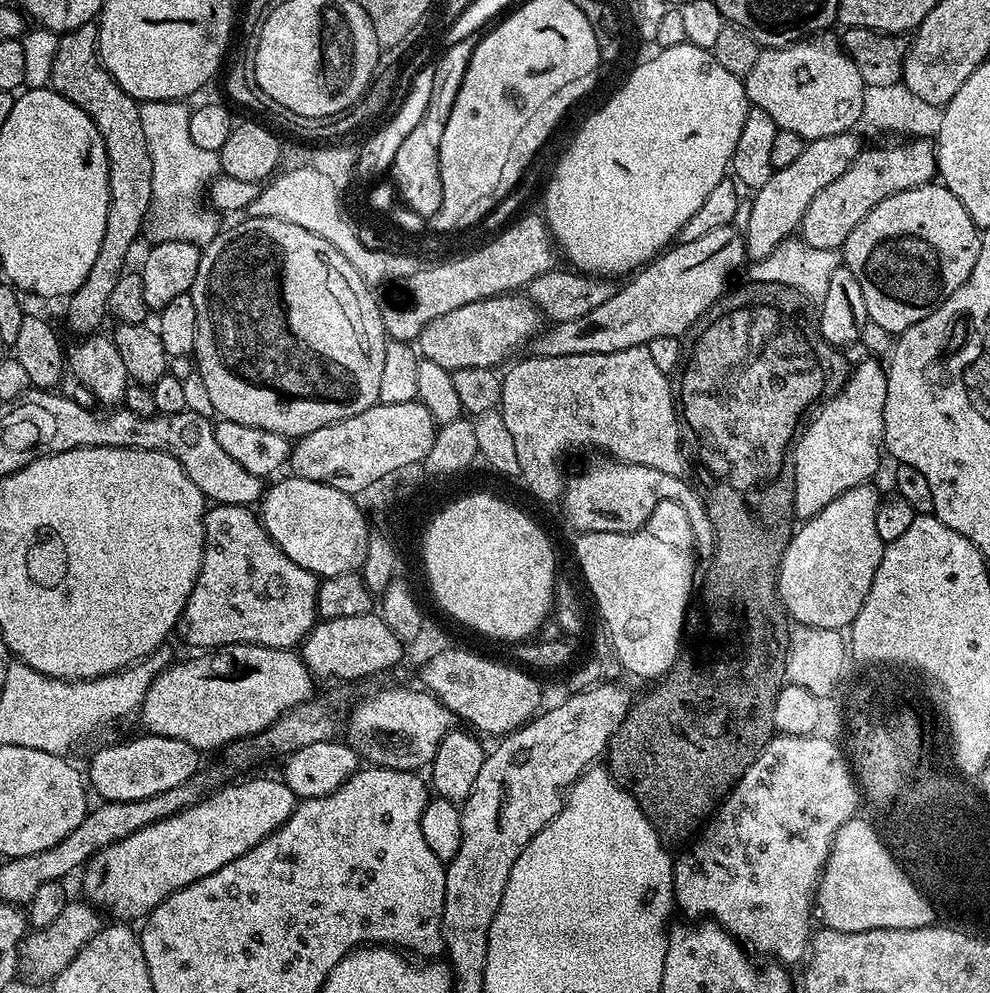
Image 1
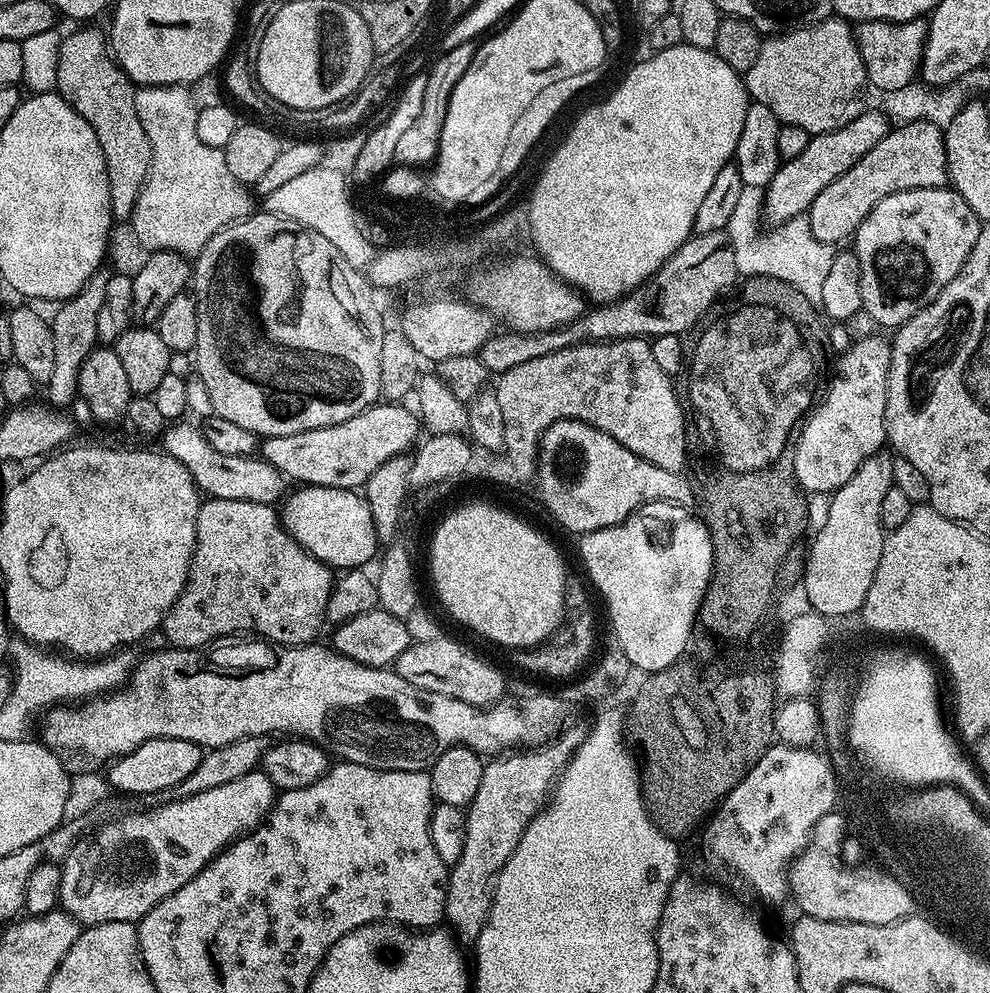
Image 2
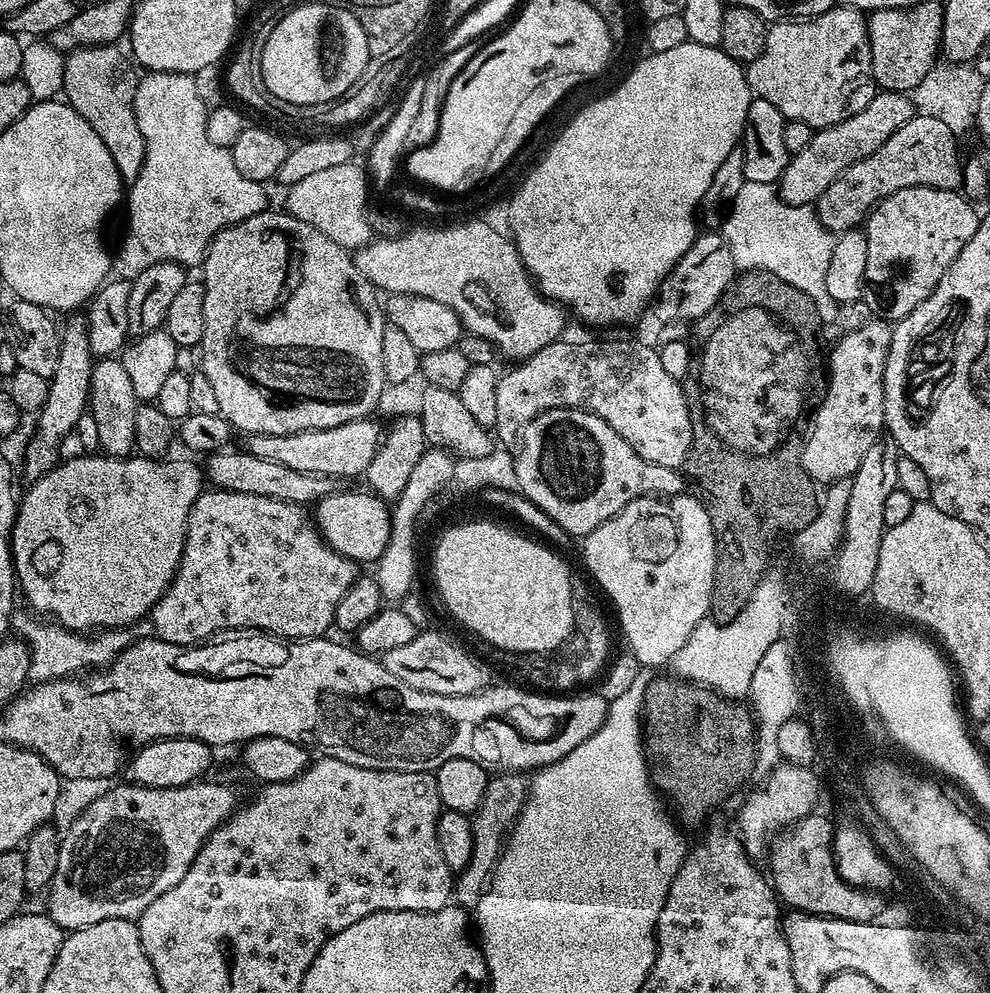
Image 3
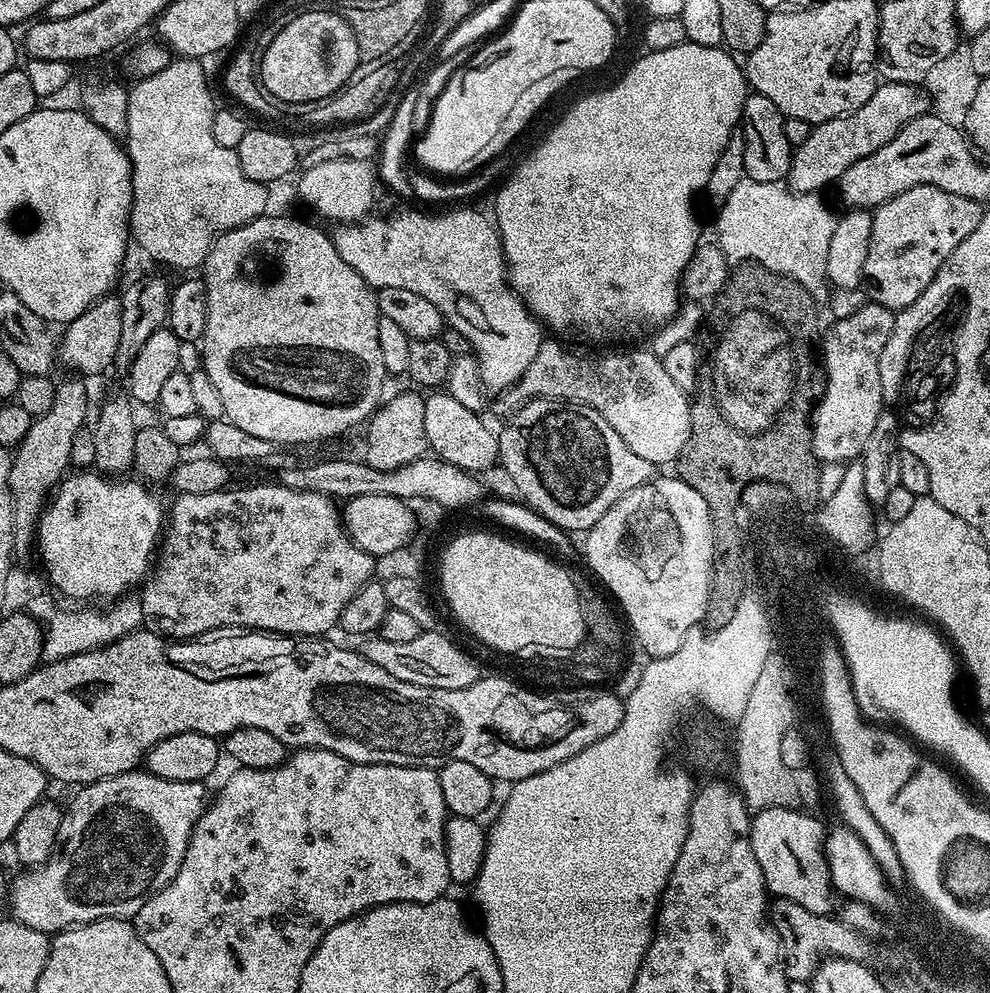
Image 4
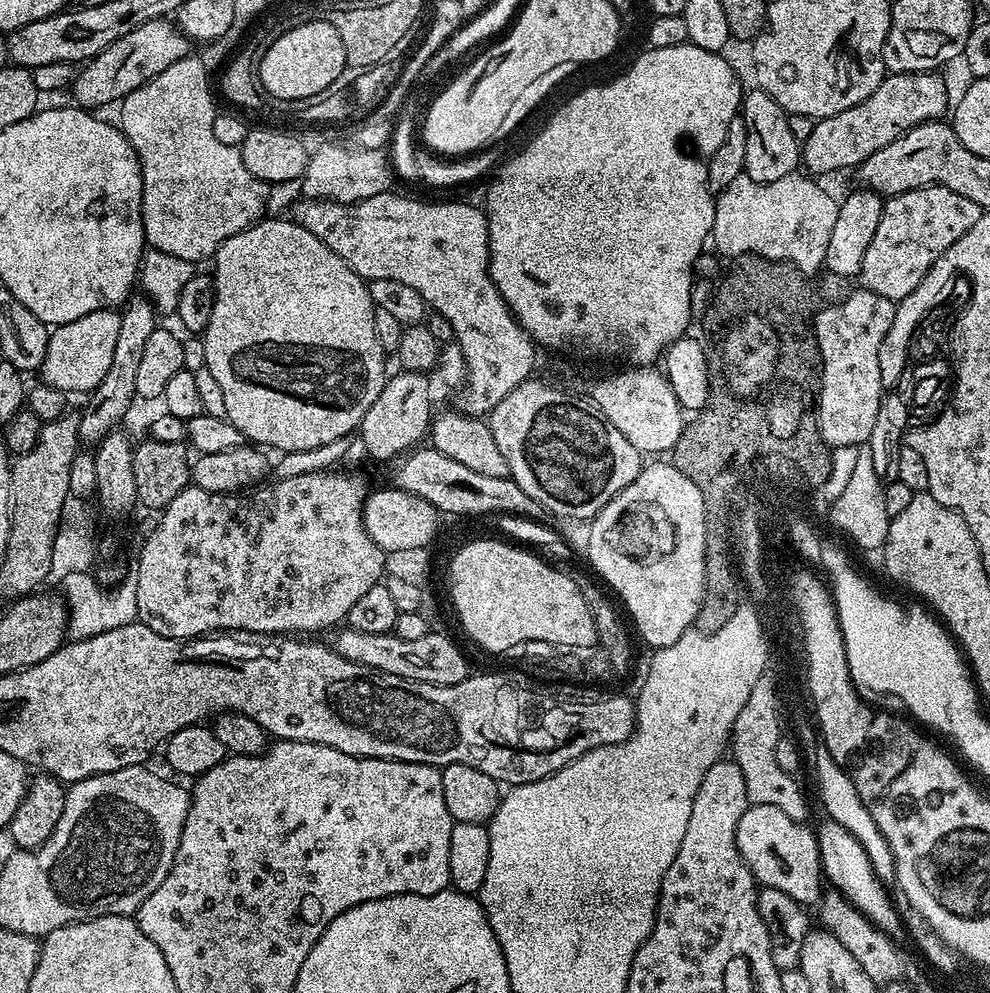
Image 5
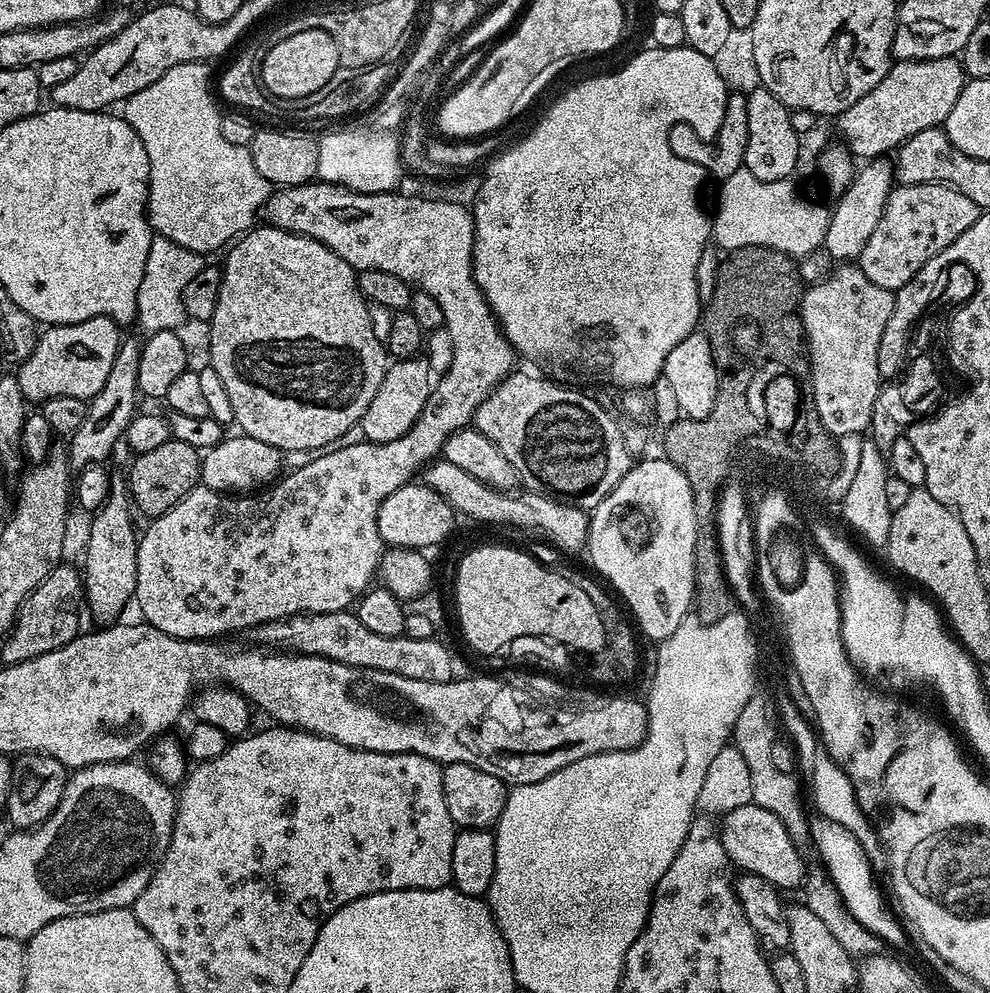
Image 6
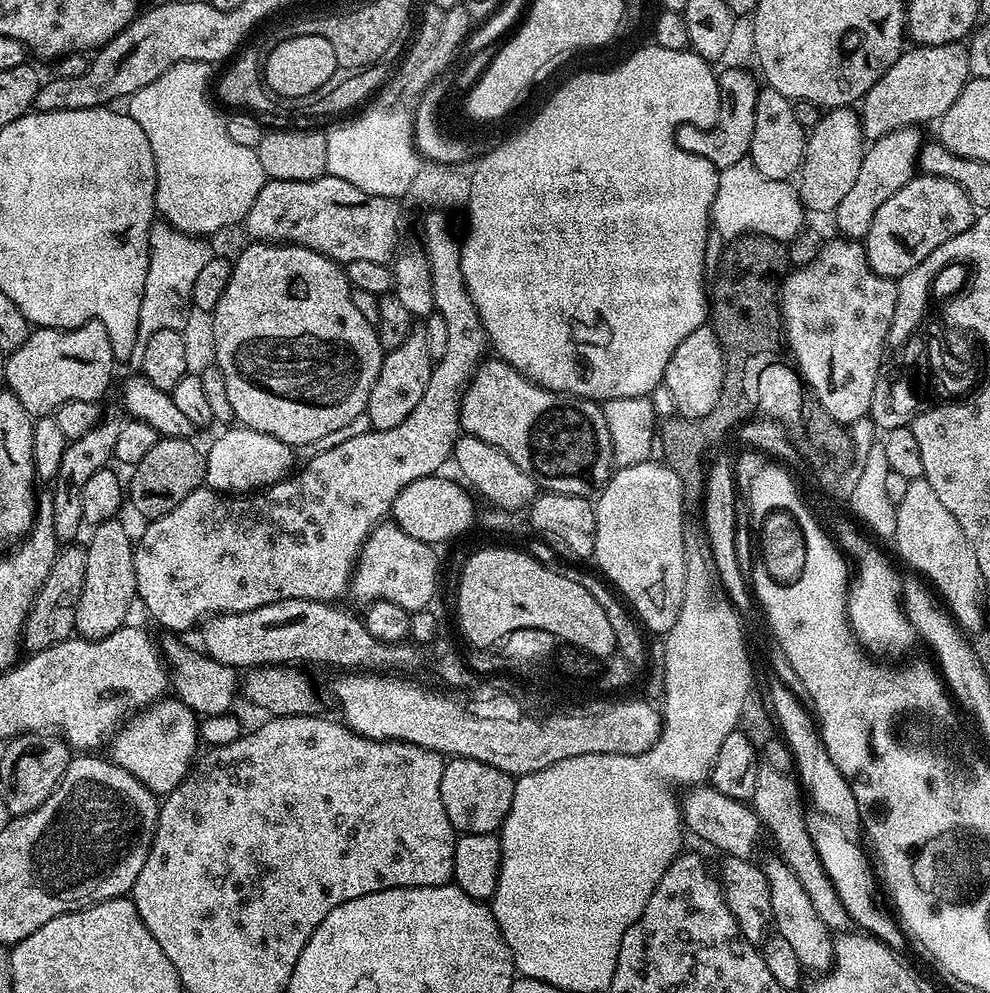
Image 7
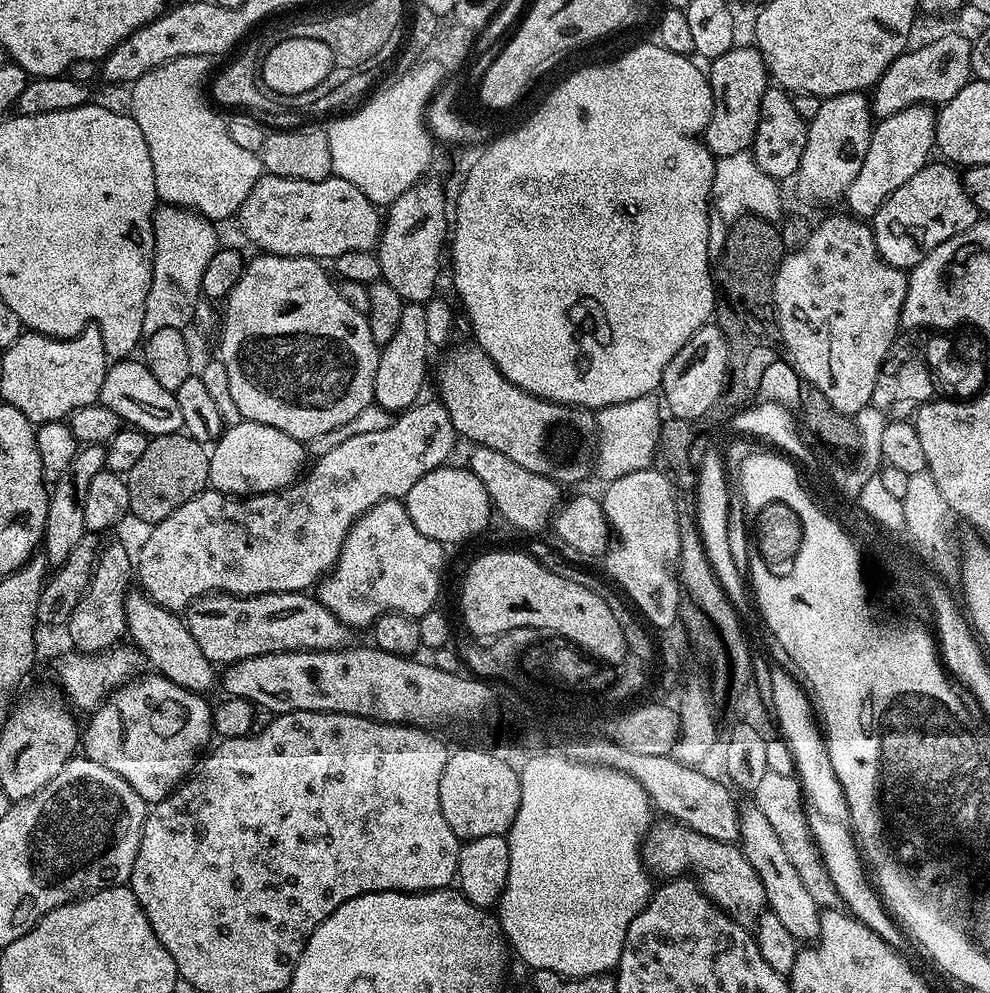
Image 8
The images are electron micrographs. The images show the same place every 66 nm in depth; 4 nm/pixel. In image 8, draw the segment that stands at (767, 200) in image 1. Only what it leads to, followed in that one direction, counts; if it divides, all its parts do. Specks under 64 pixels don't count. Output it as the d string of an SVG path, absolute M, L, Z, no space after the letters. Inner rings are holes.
M956 30L930 41L929 44L922 45L921 48L909 47L885 70L882 78L871 89L870 101L873 117L893 116L915 104L943 106L946 102L950 102L950 98L954 98L954 94L958 94L958 90L962 90L973 79L970 66L971 53L972 40Z

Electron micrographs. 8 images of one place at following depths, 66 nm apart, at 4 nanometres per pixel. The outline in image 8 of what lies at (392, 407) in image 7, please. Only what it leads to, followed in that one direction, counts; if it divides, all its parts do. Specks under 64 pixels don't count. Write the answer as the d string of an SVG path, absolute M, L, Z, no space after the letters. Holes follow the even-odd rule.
M405 303L402 319L398 321L398 330L394 330L394 338L380 348L378 358L378 374L374 374L375 407L384 409L389 414L399 414L411 408L421 399L420 391L424 388L424 379L429 379L428 352L430 345L426 338L426 310L423 304Z

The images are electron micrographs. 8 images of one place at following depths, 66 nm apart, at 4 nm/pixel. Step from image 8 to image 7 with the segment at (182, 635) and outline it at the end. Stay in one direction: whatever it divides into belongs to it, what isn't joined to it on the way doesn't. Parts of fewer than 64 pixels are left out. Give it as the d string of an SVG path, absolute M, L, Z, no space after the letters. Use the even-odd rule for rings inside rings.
M176 634L165 635L165 640L159 641L158 647L163 655L164 663L170 673L170 686L177 699L183 702L187 708L191 709L198 716L217 716L220 713L229 713L234 702L234 696L238 694L240 680L237 669L226 666L222 662L212 660L203 651L191 648L188 644L183 644L181 637Z

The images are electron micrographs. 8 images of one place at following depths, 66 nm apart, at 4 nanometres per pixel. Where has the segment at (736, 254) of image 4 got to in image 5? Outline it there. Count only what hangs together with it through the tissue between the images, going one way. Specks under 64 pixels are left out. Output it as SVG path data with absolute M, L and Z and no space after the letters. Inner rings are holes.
M802 172L786 175L770 184L754 182L746 174L739 175L717 195L719 198L716 214L713 213L710 230L712 243L714 242L722 253L728 255L728 258L735 258L741 254L758 254L771 260L786 261L795 265L806 276L811 276L824 265L831 231L834 230L840 208L837 197L834 198L819 184L821 184L819 181Z

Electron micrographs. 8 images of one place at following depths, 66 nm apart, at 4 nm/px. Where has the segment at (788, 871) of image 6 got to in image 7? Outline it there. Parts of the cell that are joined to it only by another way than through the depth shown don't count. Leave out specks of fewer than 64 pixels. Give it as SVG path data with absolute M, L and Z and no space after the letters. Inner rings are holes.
M692 786L683 793L680 804L682 823L689 833L704 836L704 840L712 848L724 852L725 857L737 856L747 860L752 851L760 844L762 825L756 812L743 800L735 800L717 791L711 786Z

